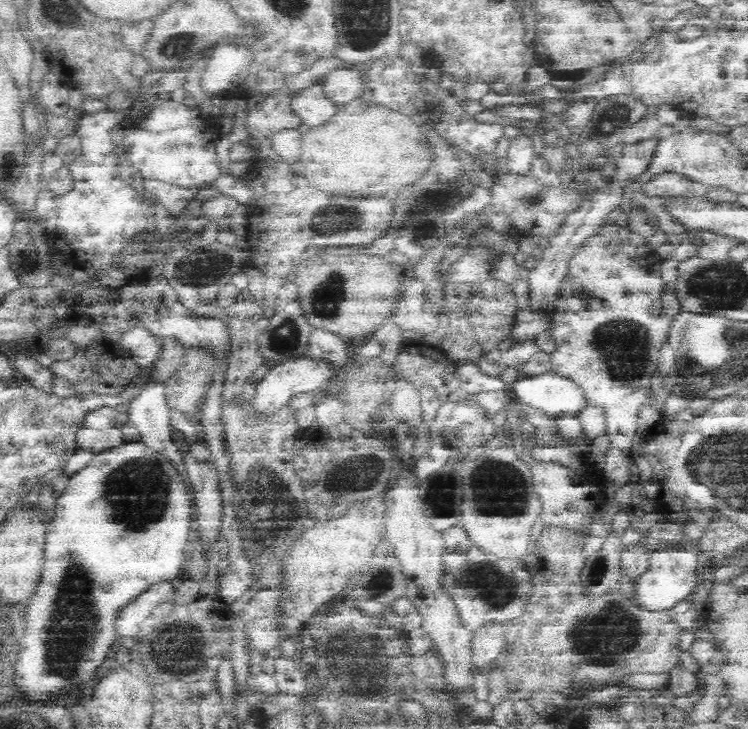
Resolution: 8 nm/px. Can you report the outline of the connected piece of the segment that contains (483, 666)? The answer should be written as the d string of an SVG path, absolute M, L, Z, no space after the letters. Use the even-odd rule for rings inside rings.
M502 623L489 624L472 634L471 666L479 672L489 671L506 646Z

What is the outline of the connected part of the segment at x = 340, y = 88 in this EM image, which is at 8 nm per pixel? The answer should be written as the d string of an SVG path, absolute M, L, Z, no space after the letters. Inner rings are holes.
M359 67L332 69L322 80L325 97L338 107L346 106L358 99L363 92L362 72Z

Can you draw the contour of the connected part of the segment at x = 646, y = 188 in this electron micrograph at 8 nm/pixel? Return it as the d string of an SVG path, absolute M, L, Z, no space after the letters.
M664 172L664 174L654 176L650 182L641 186L641 189L646 196L686 196L686 198L692 198L706 196L706 192L710 188L705 184L688 180L681 174Z

